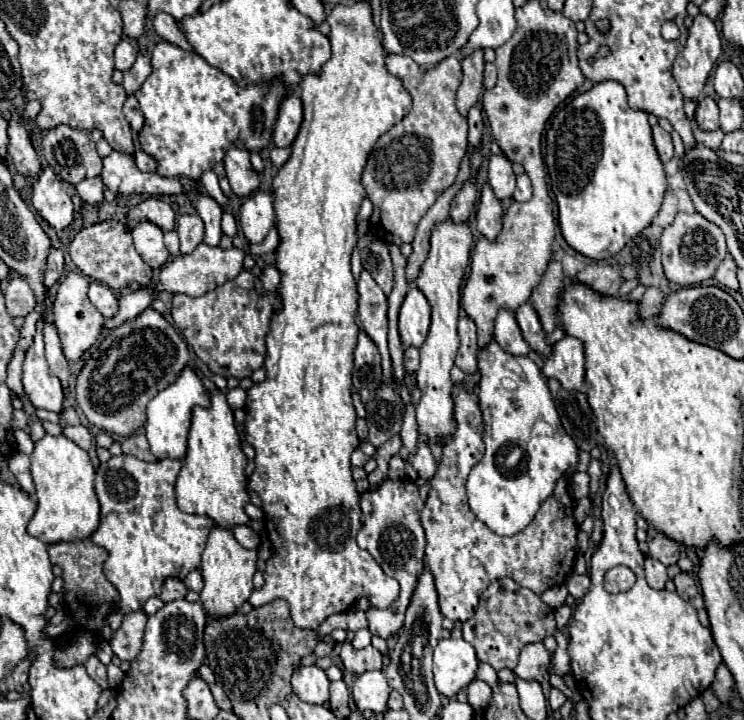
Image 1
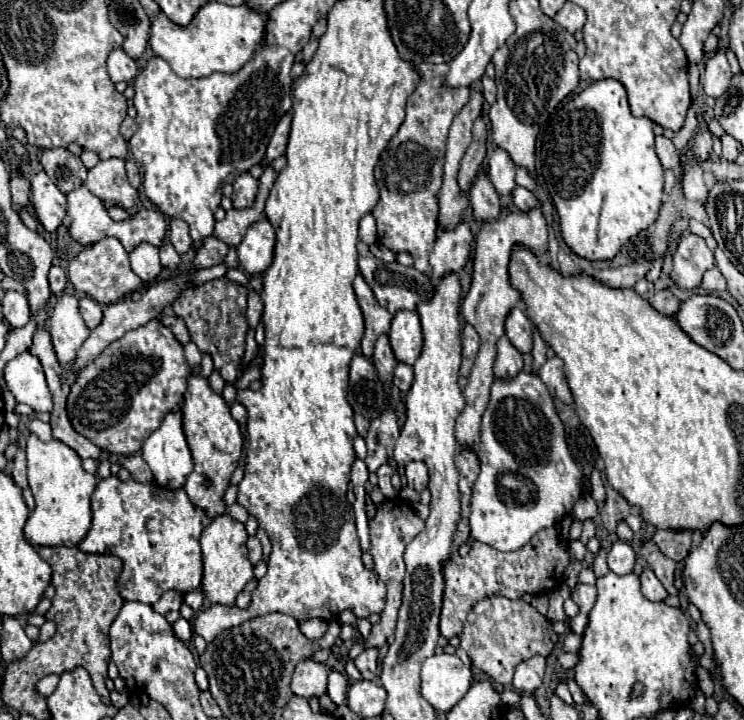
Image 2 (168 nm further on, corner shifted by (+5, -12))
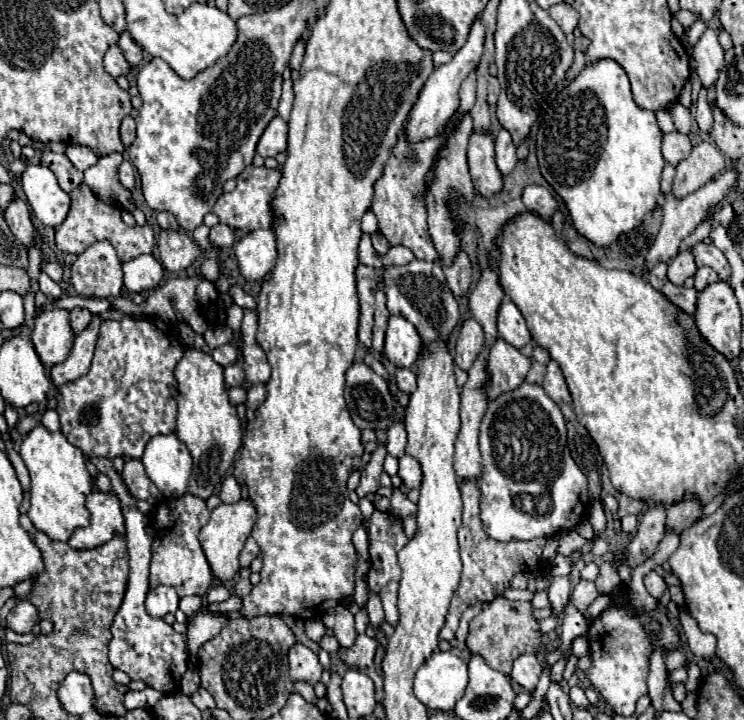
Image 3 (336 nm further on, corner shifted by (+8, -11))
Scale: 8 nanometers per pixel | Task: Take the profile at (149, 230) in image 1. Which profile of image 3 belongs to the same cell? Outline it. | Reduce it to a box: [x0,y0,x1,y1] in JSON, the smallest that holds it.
[122,255,164,293]

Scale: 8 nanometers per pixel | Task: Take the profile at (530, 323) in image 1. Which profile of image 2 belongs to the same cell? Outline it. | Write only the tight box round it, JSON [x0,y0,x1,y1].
[505,308,533,354]

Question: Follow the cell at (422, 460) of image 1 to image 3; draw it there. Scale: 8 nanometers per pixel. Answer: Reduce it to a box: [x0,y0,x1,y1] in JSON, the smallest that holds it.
[398,455,422,489]

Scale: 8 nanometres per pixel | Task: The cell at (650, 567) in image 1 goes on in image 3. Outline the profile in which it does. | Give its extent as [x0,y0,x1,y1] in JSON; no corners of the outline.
[644,571,666,599]

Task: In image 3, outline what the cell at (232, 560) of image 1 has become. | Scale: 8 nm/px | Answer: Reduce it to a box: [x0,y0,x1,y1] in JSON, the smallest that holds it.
[200,499,258,581]

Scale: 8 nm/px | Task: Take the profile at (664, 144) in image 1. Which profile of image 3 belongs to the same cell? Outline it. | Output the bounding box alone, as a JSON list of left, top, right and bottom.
[662,133,692,165]

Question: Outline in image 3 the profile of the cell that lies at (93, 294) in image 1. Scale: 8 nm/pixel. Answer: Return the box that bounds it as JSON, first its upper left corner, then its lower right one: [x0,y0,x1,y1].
[70,309,92,335]

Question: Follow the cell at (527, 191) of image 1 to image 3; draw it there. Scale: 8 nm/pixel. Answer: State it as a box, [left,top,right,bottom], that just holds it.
[522,185,558,219]

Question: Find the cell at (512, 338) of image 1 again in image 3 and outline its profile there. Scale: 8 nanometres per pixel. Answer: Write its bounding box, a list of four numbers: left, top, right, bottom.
[484,337,532,401]

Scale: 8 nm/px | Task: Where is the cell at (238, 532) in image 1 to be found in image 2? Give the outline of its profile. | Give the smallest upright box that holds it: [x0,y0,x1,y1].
[247,536,261,564]

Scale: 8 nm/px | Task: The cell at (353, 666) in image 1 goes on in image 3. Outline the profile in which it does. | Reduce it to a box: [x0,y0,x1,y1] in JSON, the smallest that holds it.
[338,635,378,669]

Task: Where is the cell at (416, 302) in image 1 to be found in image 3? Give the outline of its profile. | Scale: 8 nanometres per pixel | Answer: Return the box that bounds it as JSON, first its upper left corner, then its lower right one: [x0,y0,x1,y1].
[384,315,422,367]

